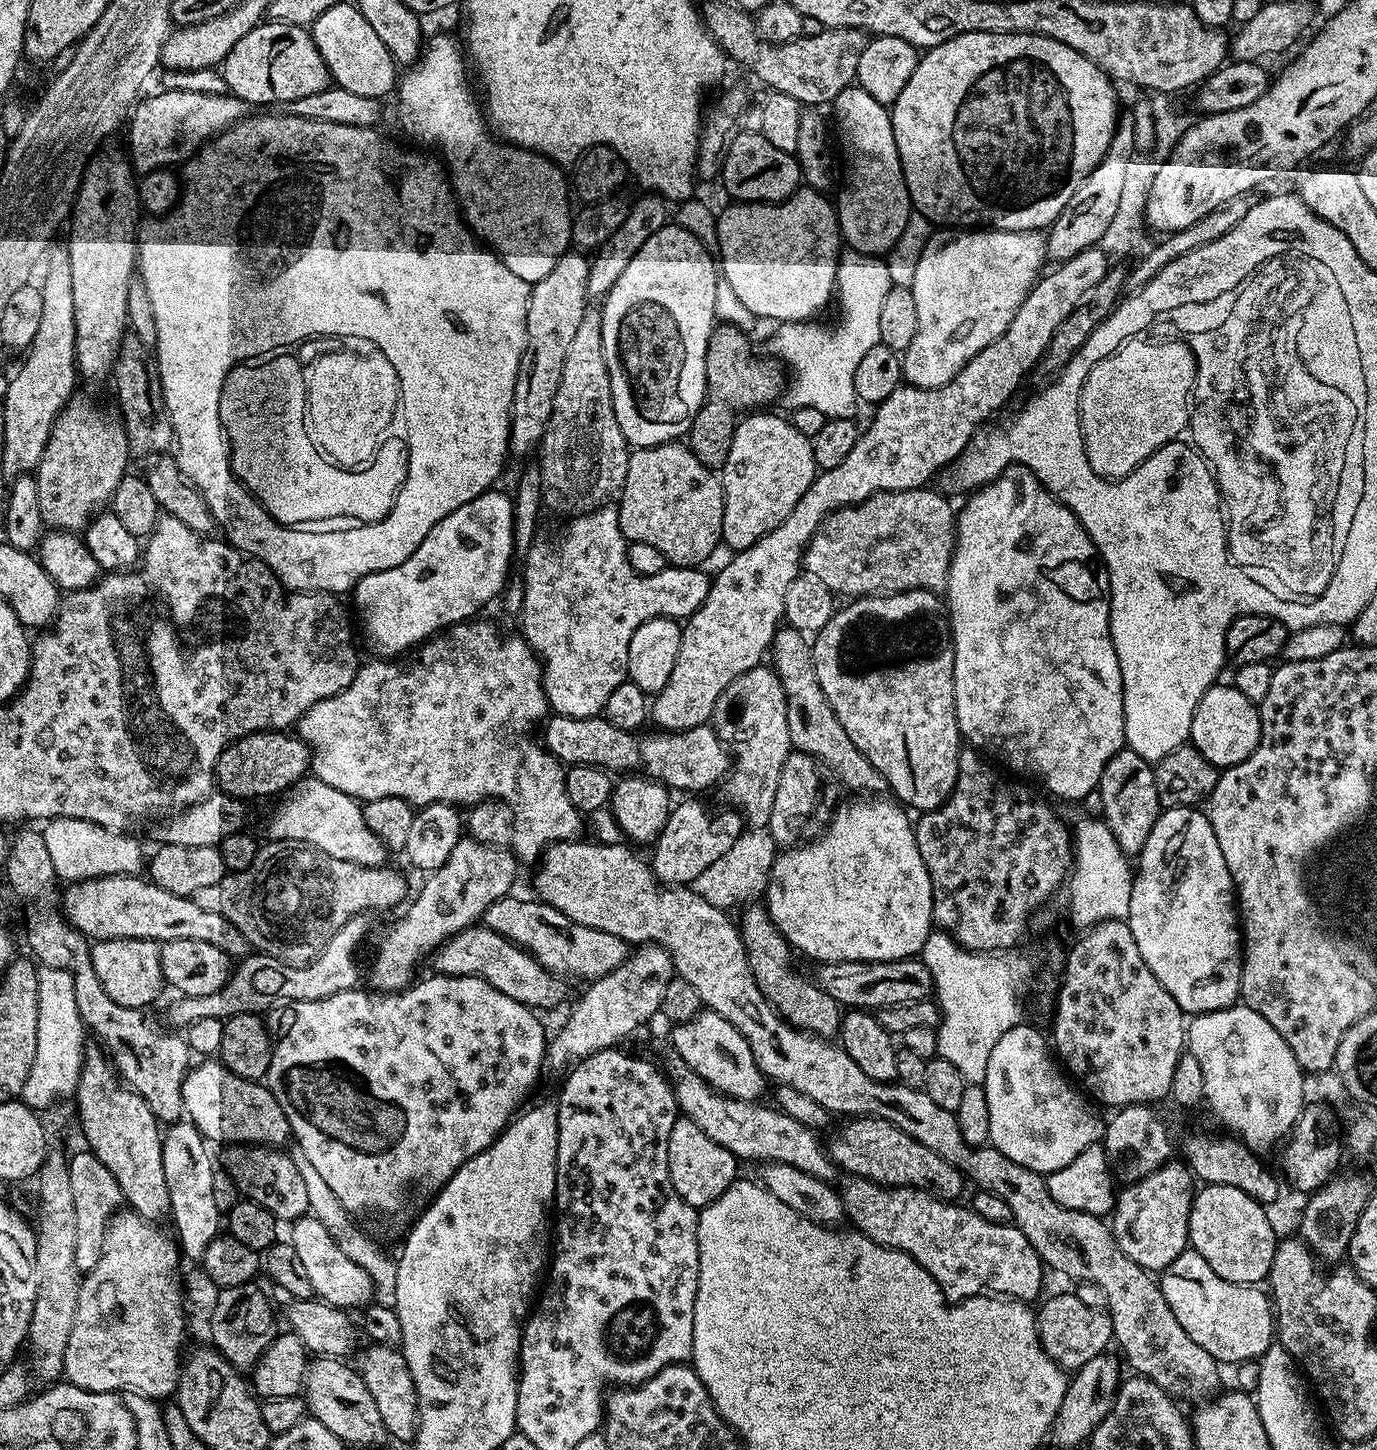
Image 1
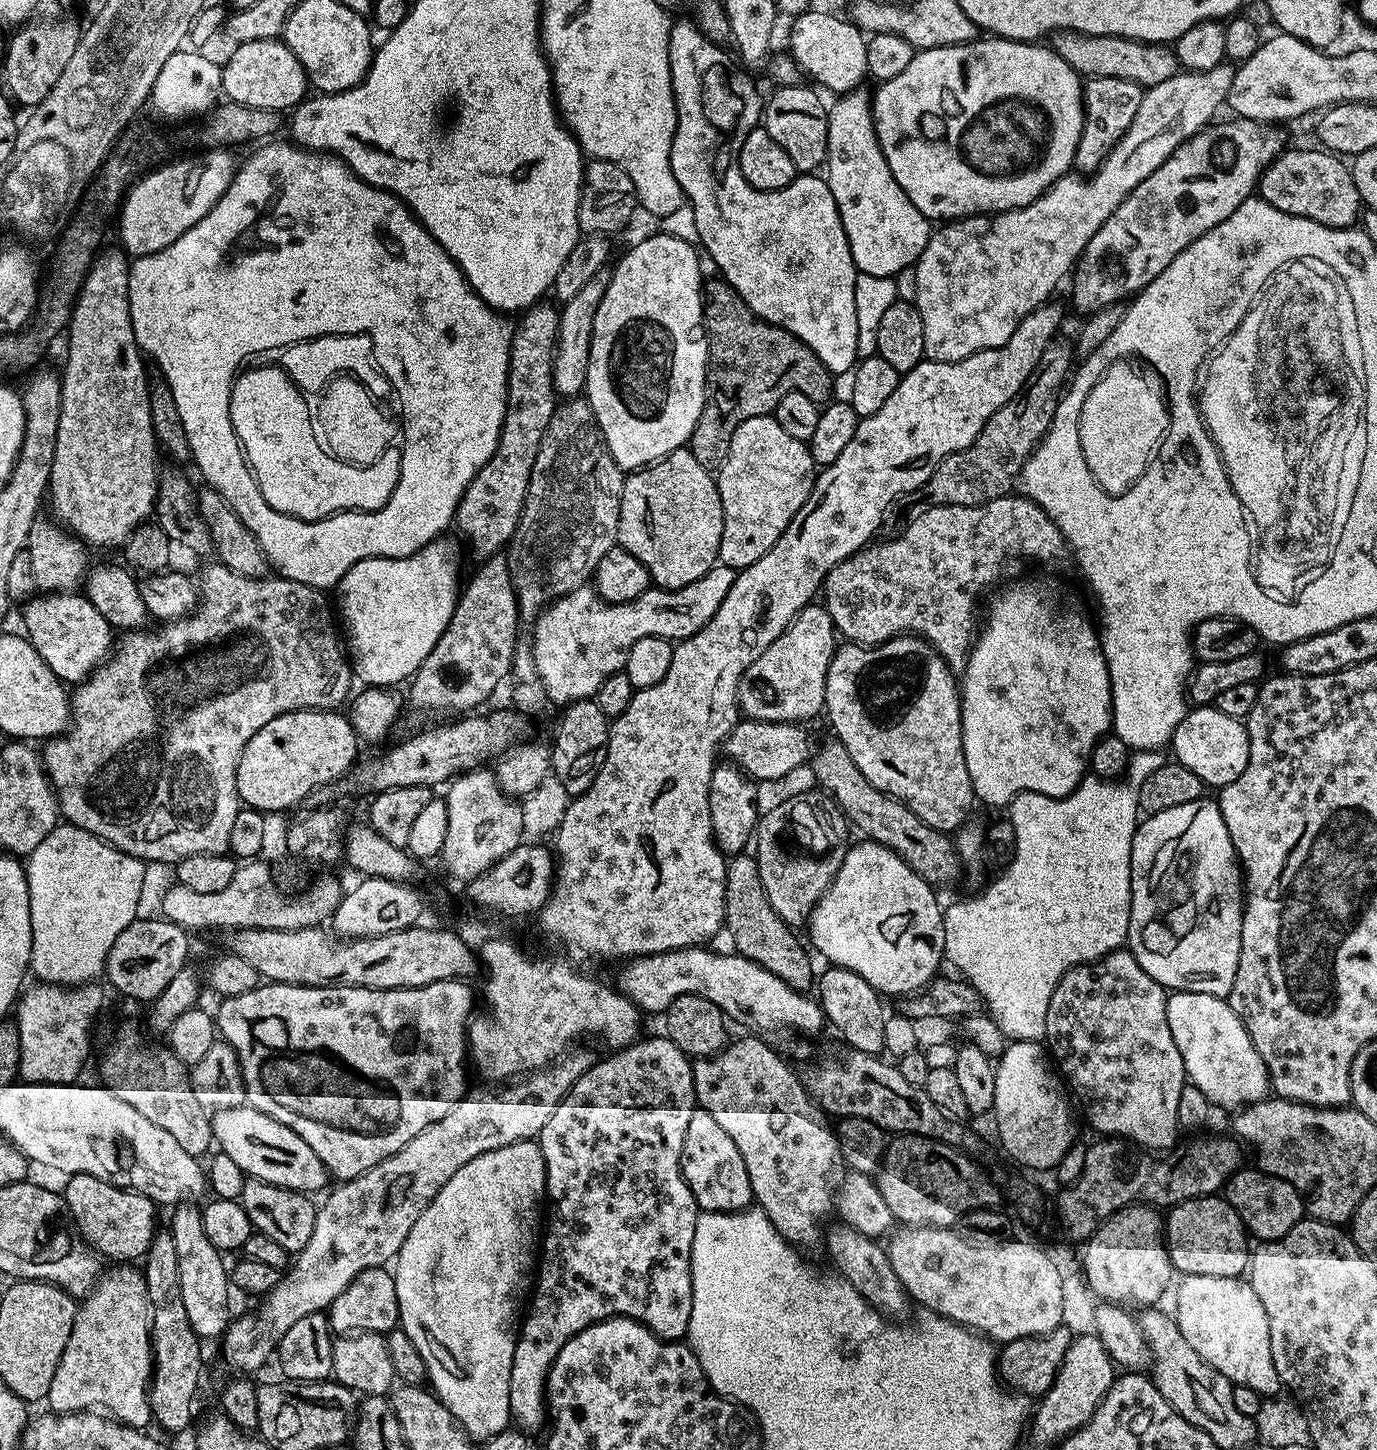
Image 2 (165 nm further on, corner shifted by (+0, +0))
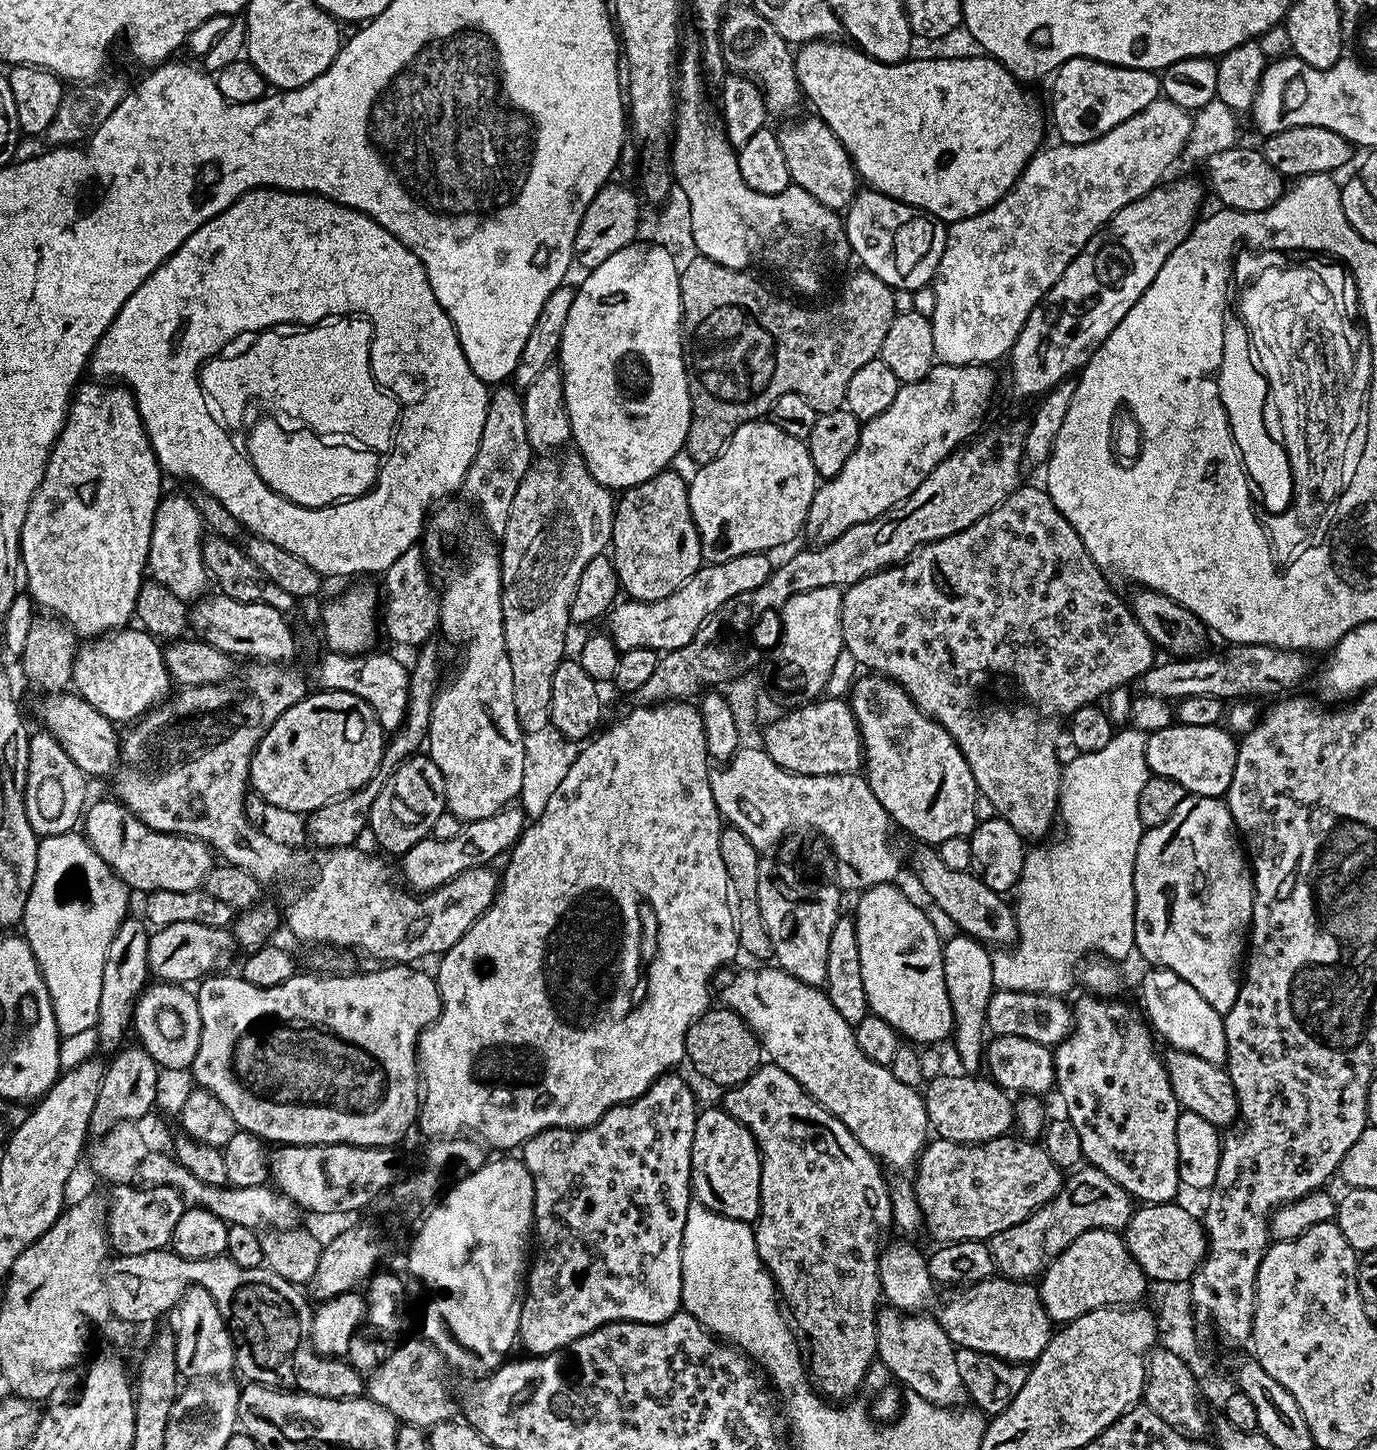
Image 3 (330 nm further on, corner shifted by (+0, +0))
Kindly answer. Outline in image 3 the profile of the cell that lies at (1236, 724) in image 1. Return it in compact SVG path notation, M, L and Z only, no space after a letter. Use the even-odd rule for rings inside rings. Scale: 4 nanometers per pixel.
M1173 722L1168 728L1149 735L1146 762L1151 775L1174 778L1185 793L1223 797L1234 778L1237 747L1237 737L1227 727L1186 726Z

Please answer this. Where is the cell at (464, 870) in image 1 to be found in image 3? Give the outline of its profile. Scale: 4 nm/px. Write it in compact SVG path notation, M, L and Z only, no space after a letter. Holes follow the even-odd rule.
M444 502L439 505L427 517L426 527L422 533L422 555L424 563L430 569L431 579L434 581L435 587L438 589L438 603L440 605L440 621L439 627L444 628L444 632L452 640L461 640L464 643L465 660L461 662L460 669L456 672L456 677L449 682L448 688L441 687L435 693L432 701L432 713L430 714L430 722L428 723L428 734L426 737L426 754L434 762L434 766L438 766L438 770L442 770L442 782L444 783L444 802L447 811L453 816L457 816L461 822L469 820L481 820L482 818L490 818L494 814L498 814L504 808L509 807L519 797L522 790L522 768L524 756L524 737L520 723L518 722L518 714L514 710L514 673L510 671L510 658L506 654L506 638L502 630L502 598L500 597L500 550L497 541L491 532L484 527L484 521L467 503L448 504L452 502Z

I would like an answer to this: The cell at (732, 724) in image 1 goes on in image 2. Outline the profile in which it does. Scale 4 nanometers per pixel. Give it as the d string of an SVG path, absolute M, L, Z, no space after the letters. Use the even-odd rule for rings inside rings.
M820 602L806 605L796 616L796 621L742 674L736 692L739 711L747 719L777 721L779 724L805 723L808 719L821 715L824 709L826 674L837 647L838 633L827 608Z

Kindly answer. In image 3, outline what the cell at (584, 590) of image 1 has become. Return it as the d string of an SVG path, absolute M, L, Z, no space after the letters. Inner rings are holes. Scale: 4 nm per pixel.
M763 552L742 554L721 564L705 563L681 588L666 598L654 602L629 600L617 603L606 617L607 635L612 637L621 652L653 648L657 654L678 650L694 638L701 626L718 611L728 599L762 586L771 575L774 564Z

